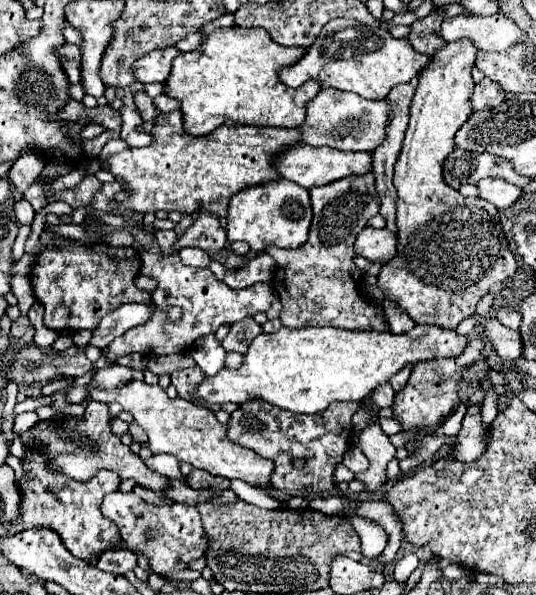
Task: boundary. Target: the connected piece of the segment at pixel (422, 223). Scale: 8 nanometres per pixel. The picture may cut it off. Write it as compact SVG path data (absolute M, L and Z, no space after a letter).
M446 41L446 45L434 53L430 65L418 73L418 87L410 103L410 123L394 169L394 187L398 191L398 255L390 259L378 275L378 287L384 291L384 297L396 301L416 323L434 323L446 329L456 329L462 319L476 311L476 303L494 283L510 279L518 269L518 261L508 247L496 207L482 199L462 197L456 189L450 189L442 177L442 163L456 147L454 135L472 113L470 95L474 81L470 71L474 67L474 57L476 49L472 41Z

